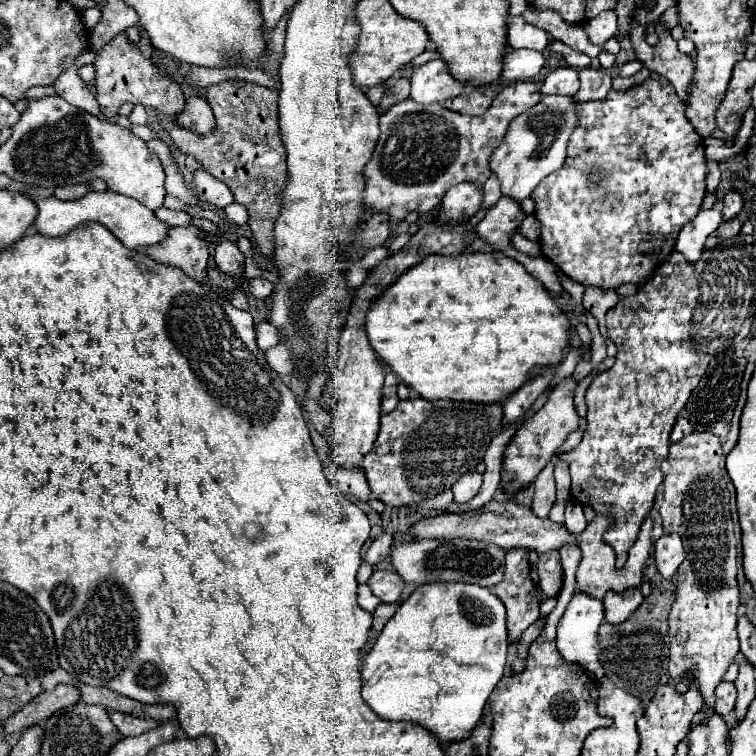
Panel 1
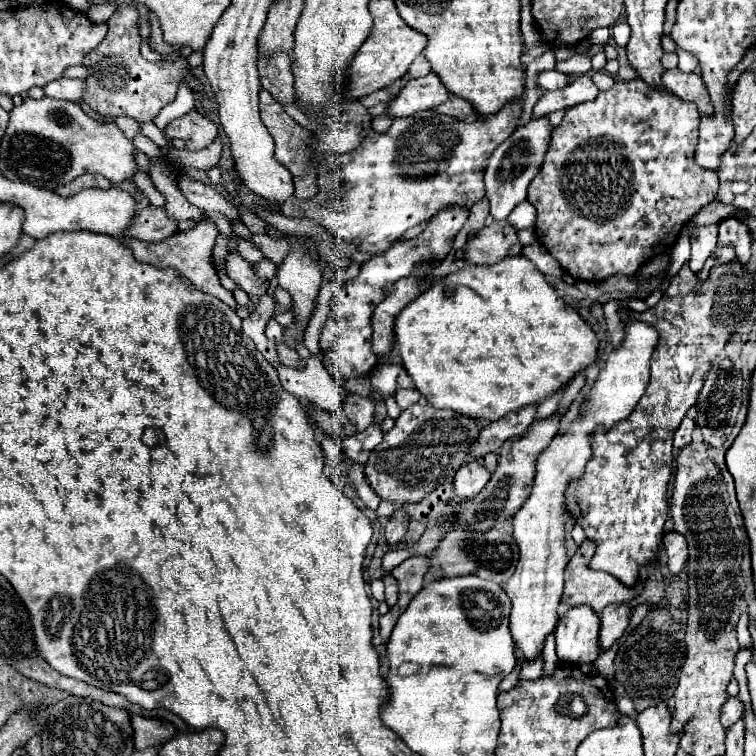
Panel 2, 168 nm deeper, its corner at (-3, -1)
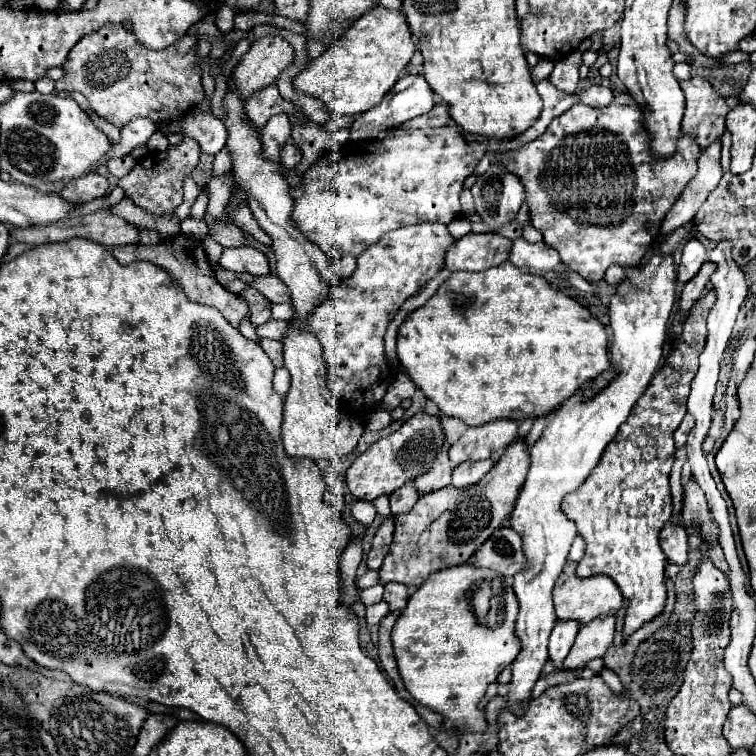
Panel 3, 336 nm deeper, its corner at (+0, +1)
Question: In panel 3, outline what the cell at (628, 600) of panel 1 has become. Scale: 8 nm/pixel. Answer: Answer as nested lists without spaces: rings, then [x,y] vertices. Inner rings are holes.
[[[604,614],[598,616],[596,620],[580,626],[576,642],[570,650],[570,654],[564,660],[564,670],[578,670],[584,668],[590,660],[594,658],[602,658],[604,652],[608,650],[608,646],[612,644],[612,636],[614,636],[614,616],[612,614]]]

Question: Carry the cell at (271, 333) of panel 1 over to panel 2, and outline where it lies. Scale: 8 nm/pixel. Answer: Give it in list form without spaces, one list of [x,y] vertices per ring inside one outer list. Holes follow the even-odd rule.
[[[269,320],[269,324],[267,324],[267,328],[265,328],[265,334],[267,334],[267,338],[271,340],[271,342],[275,342],[275,344],[281,344],[283,342],[283,326],[277,322],[277,320]]]

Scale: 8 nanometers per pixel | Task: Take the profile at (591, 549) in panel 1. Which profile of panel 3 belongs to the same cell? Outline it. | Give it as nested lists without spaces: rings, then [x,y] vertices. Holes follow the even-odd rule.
[[[568,562],[564,566],[564,572],[556,580],[556,586],[552,590],[554,596],[554,610],[556,618],[566,622],[566,620],[576,620],[578,624],[588,624],[590,620],[616,612],[618,608],[624,606],[624,596],[620,594],[618,586],[614,586],[612,578],[608,576],[590,576],[590,578],[578,578],[576,576],[576,564]]]

